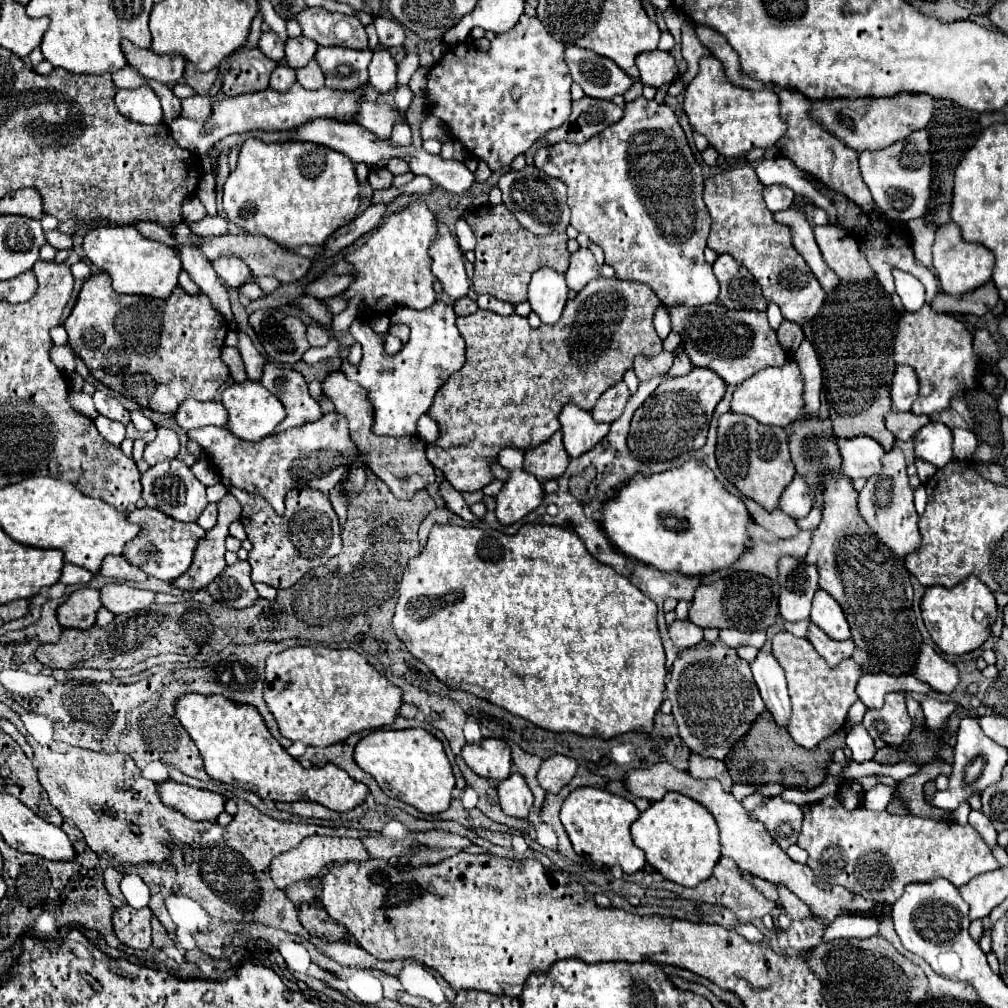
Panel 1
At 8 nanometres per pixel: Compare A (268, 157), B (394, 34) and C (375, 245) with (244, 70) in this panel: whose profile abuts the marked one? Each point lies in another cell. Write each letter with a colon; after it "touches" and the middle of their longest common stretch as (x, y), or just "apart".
A: apart
B: apart
C: apart

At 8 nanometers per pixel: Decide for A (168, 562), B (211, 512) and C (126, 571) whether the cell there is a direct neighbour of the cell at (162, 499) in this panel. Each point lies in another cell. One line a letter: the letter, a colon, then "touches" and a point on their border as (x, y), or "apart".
A: touches (170, 515)
B: touches (202, 512)
C: apart

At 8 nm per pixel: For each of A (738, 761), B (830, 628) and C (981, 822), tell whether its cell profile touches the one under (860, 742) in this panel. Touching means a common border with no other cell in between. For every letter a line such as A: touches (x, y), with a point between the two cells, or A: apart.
A: touches (845, 738)
B: apart
C: apart

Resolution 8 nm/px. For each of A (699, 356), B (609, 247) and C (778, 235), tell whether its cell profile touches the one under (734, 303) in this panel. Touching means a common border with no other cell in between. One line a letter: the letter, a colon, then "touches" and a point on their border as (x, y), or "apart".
A: touches (740, 309)
B: touches (717, 282)
C: touches (748, 271)

